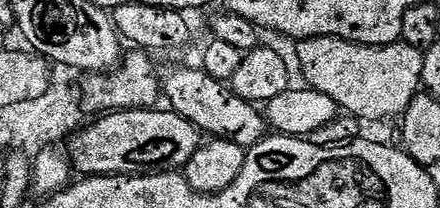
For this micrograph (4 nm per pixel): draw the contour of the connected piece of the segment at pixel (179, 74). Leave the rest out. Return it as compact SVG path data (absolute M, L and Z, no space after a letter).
M200 68L171 71L163 78L163 94L166 99L169 97L168 105L173 111L213 138L226 138L248 148L266 137L267 123L262 111L252 102L231 96L226 83L216 82Z

